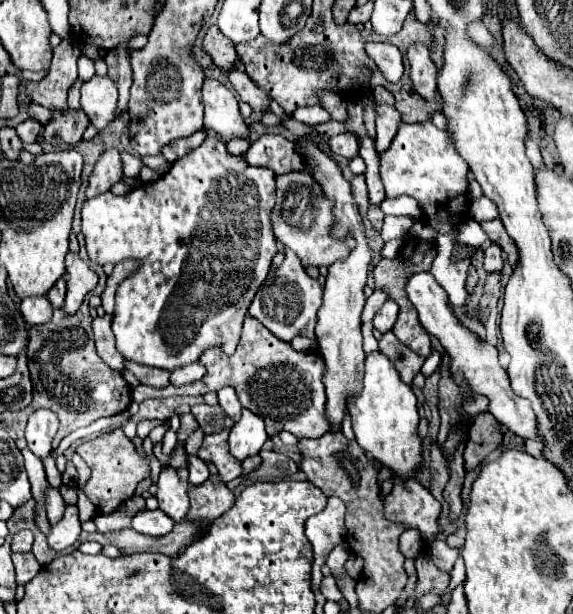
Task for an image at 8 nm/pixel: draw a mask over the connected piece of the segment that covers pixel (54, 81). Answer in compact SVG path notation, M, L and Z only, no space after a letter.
M63 40L53 50L53 62L49 74L39 80L21 80L19 94L25 94L31 102L41 104L49 110L65 110L67 108L67 90L77 80L77 58L81 56L79 44L71 40Z

